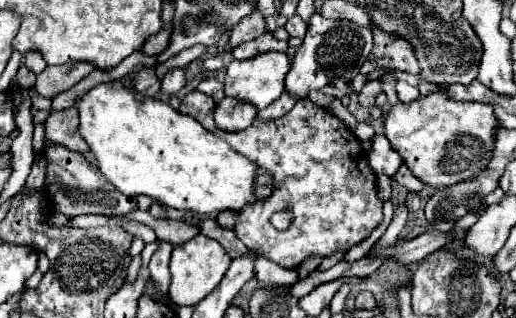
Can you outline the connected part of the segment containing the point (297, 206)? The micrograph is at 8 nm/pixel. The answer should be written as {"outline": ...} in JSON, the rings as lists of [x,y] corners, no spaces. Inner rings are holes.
{"outline":[[[192,91],[182,99],[180,113],[192,115],[196,121],[200,121],[214,135],[216,133],[224,135],[224,139],[230,143],[230,147],[236,153],[242,153],[256,167],[266,169],[272,175],[272,195],[266,199],[254,201],[252,205],[246,205],[240,211],[238,223],[236,223],[238,239],[248,249],[256,251],[258,255],[264,255],[270,261],[274,261],[286,269],[296,269],[308,257],[314,257],[314,255],[330,257],[336,251],[358,245],[360,241],[370,237],[370,233],[382,223],[382,201],[378,199],[376,175],[368,165],[366,151],[364,151],[362,143],[354,137],[354,133],[338,117],[334,117],[328,109],[318,107],[310,99],[296,101],[296,105],[290,109],[290,113],[286,113],[278,121],[266,121],[266,125],[262,125],[262,121],[254,121],[246,131],[240,131],[240,133],[224,133],[214,127],[214,123],[212,123],[214,121],[214,117],[212,117],[214,101],[200,91]],[[280,211],[294,213],[294,219],[286,231],[276,231],[270,225],[270,217]]]}

